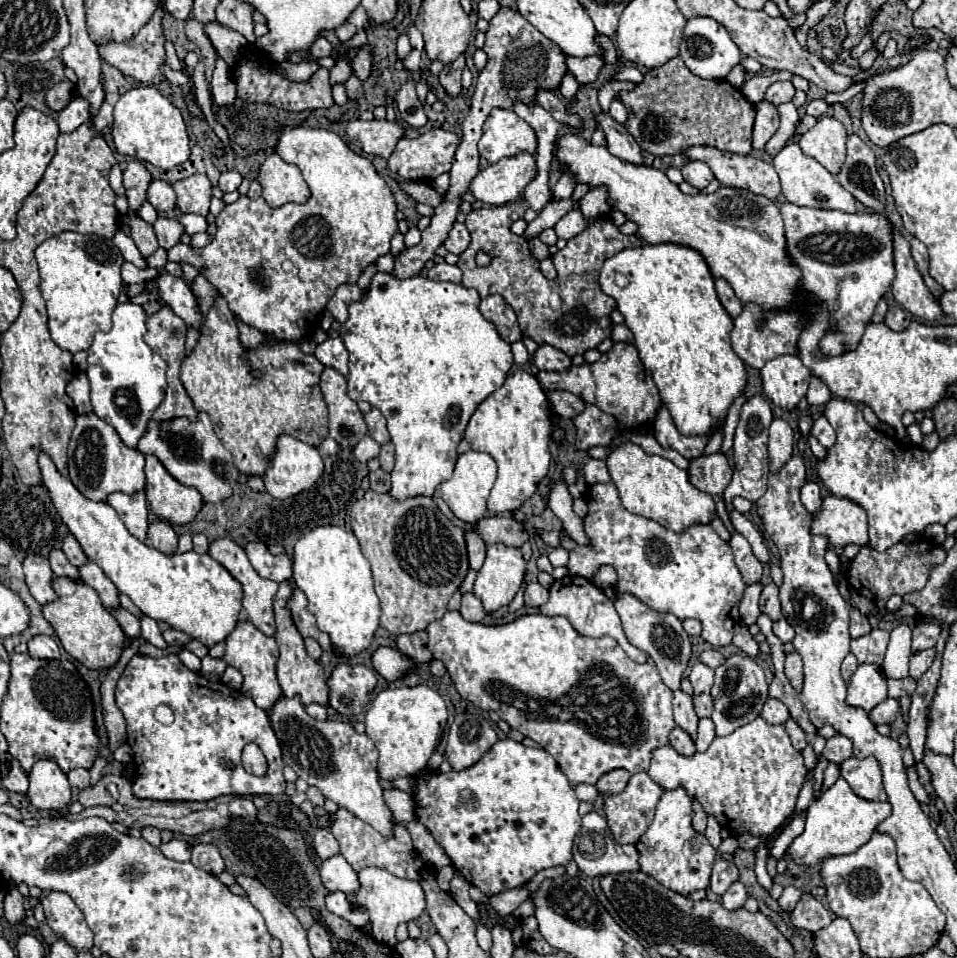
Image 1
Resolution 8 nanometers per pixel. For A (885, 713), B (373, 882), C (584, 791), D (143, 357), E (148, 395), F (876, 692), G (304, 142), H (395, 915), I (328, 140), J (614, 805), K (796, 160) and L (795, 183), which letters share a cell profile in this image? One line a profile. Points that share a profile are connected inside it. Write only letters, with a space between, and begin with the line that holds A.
A
B H
C
D E
F
G I
J
K L

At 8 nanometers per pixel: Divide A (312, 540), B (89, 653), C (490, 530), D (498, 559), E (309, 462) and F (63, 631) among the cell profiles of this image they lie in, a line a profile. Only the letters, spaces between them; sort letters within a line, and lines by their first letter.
A
B F
C
D
E

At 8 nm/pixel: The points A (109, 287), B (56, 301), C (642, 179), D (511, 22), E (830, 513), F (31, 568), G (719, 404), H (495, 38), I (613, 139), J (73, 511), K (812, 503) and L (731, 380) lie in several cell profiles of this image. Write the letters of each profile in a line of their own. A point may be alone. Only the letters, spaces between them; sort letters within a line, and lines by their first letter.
A B
C
D H
E
F
G L
I
J
K

